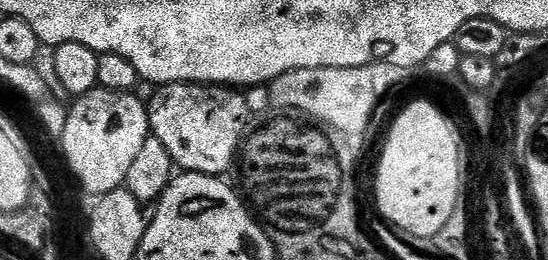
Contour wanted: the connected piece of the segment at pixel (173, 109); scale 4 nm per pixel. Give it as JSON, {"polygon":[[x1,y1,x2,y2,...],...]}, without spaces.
{"polygon":[[169,83,157,91,160,92,146,103,151,138,162,141,181,172,223,176,223,171,233,166,246,135,244,119,249,114,243,94,223,85,198,83]]}

